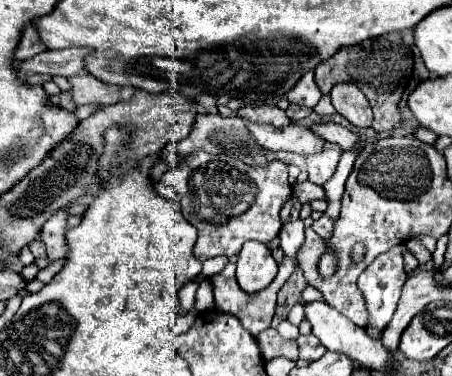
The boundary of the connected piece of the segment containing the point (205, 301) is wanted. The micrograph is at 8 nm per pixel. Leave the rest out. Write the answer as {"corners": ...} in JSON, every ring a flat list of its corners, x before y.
{"corners":[[207,278,201,280,199,290,197,290,197,300,195,300,195,308,197,308,197,310,193,310,193,314,205,312,205,310,213,308,213,292,211,292,211,290,213,290,213,288,211,288,211,282,209,282]]}

